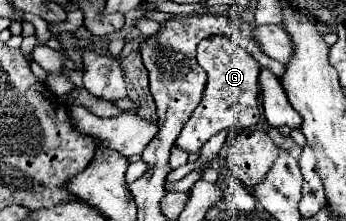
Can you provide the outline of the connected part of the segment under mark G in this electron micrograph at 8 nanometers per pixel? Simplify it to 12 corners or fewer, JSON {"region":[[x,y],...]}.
{"region":[[229,37],[203,39],[203,101],[177,145],[259,121],[259,63]]}

